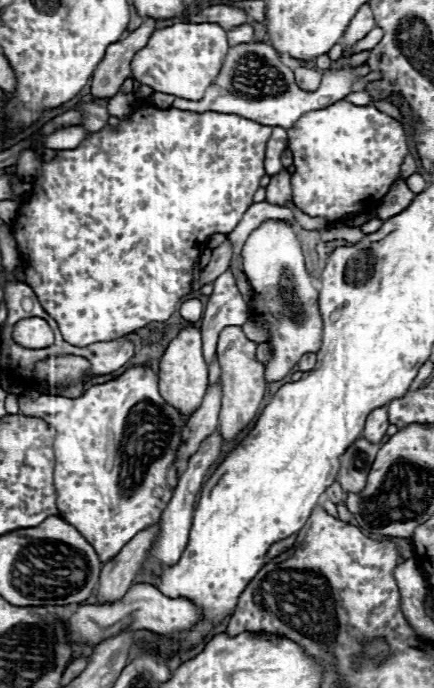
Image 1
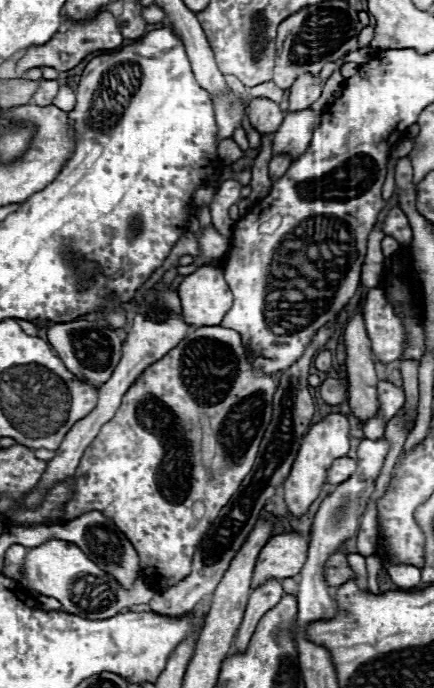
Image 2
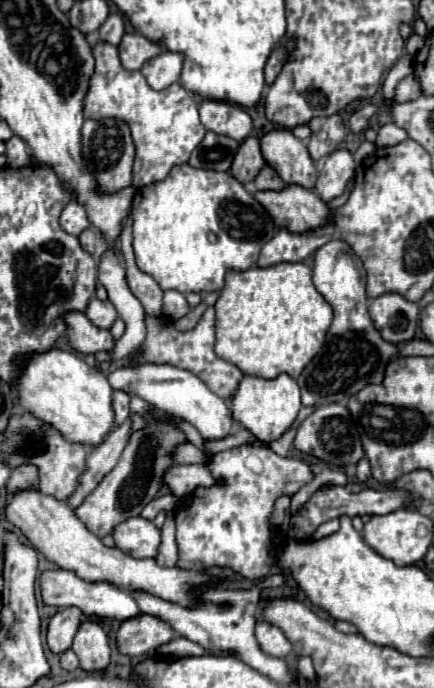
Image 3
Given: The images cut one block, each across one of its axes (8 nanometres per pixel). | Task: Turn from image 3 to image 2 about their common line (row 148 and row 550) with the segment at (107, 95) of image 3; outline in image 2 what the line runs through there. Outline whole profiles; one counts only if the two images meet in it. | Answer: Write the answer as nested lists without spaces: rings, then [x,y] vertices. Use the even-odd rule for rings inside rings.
[[[222,326],[196,328],[162,360],[146,368],[138,382],[124,394],[116,416],[102,426],[100,434],[88,446],[74,474],[74,498],[64,508],[68,518],[74,520],[84,512],[100,510],[104,516],[112,518],[112,522],[132,542],[140,556],[142,576],[146,576],[156,590],[166,590],[168,586],[180,582],[190,574],[194,548],[218,516],[220,508],[228,504],[230,496],[234,496],[238,490],[238,484],[242,484],[242,480],[248,476],[258,456],[258,446],[270,424],[272,396],[276,388],[278,384],[272,376],[266,376],[262,370],[250,364],[248,350],[242,346],[238,332]],[[152,398],[166,404],[166,408],[176,416],[174,428],[162,436],[150,432],[138,420],[138,406]],[[206,434],[216,436],[216,452],[210,460],[210,468],[204,466],[202,460],[202,438]],[[198,500],[206,504],[206,512],[200,520],[196,520],[192,514],[192,506]]]

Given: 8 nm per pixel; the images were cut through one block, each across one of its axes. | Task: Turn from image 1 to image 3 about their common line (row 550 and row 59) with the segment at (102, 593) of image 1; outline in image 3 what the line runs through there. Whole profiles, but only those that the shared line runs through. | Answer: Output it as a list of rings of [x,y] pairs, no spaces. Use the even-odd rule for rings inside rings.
[[[132,32],[132,34],[124,34],[122,42],[118,44],[118,52],[120,52],[120,62],[126,70],[140,70],[140,66],[146,60],[162,52],[162,46],[158,42],[150,42],[138,32]]]

